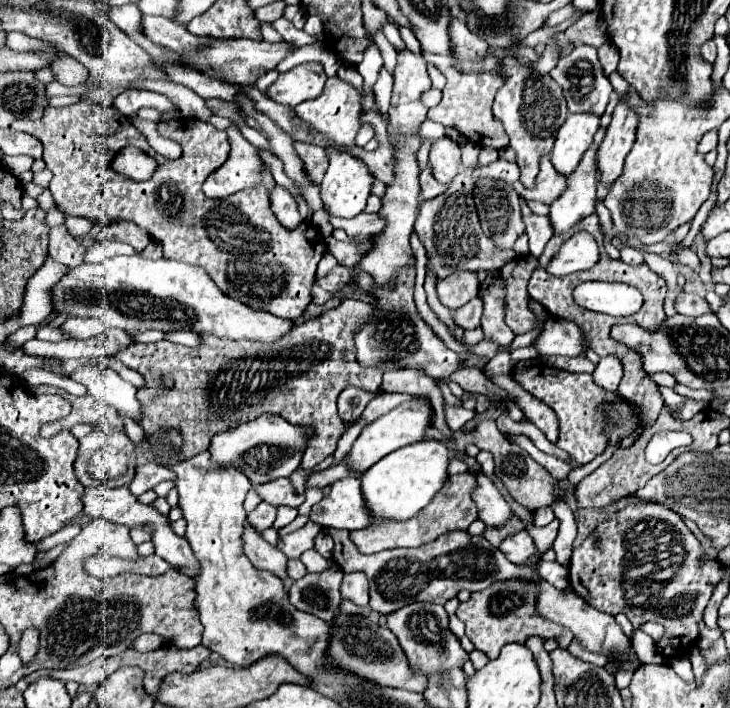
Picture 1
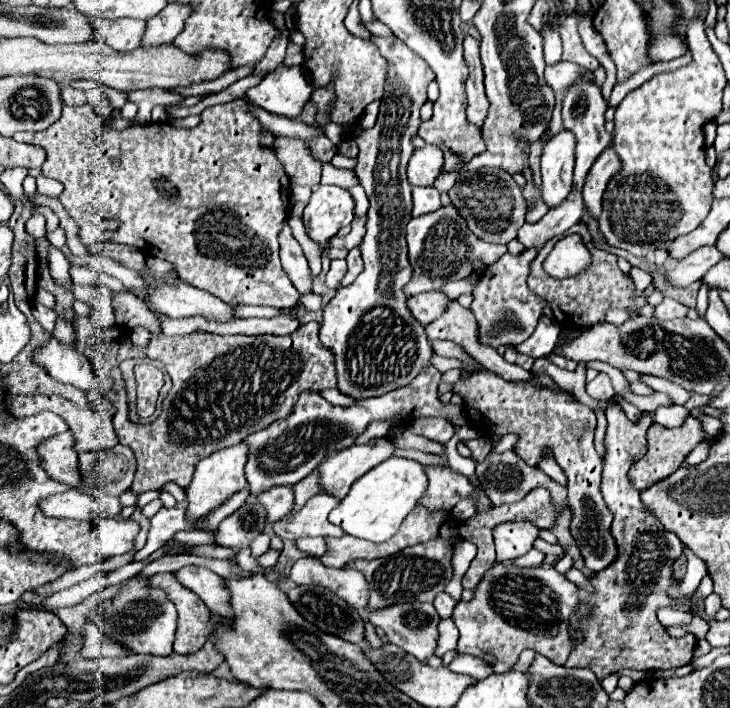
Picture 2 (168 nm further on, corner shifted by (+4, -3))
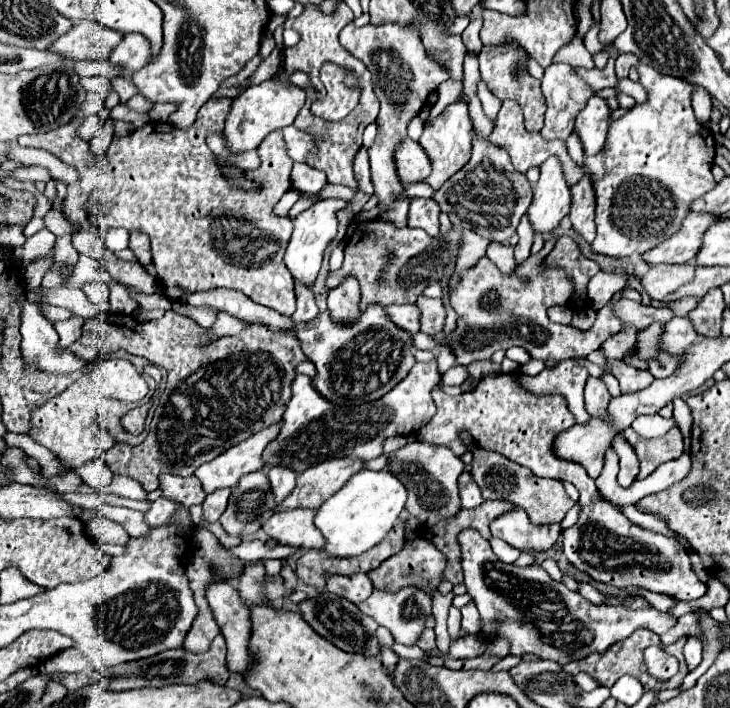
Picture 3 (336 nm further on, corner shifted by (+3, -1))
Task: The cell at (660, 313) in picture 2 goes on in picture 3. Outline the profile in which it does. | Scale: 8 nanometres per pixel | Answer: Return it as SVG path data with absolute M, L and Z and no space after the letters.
M621 298L613 304L613 312L621 320L623 326L631 324L637 330L645 330L653 322L667 324L673 318L673 312L667 306L661 306L661 308L643 306L641 302L633 302L633 300L625 300L625 298Z

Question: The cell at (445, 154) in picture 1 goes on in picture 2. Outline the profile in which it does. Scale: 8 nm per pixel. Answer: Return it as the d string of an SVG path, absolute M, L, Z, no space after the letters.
M422 146L414 150L408 162L408 180L412 186L432 186L444 166L444 154L438 146Z

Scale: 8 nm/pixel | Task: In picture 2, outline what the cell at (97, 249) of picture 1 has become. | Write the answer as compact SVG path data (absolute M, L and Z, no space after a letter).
M50 246L50 274L56 286L62 286L66 292L72 292L72 278L68 274L70 260L54 246Z

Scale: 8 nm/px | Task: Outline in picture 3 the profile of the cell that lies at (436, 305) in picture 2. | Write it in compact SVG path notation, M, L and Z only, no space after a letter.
M401 304L401 306L387 306L385 308L387 318L401 330L407 330L411 334L419 332L419 310L415 310L413 304Z

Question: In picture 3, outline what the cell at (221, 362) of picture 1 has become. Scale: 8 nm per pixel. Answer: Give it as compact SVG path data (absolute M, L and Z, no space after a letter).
M173 310L165 312L158 320L139 324L135 318L125 314L111 314L111 322L103 316L95 316L85 320L83 334L77 342L73 342L67 352L75 354L81 360L93 362L95 350L125 350L137 356L147 358L151 364L164 368L169 374L167 388L161 394L161 402L151 420L151 432L139 446L123 446L117 460L117 444L101 454L113 474L127 474L143 486L145 492L153 492L159 484L159 474L175 474L175 476L193 476L193 472L223 454L227 448L239 444L255 430L269 426L271 422L283 416L287 400L291 398L291 382L295 378L295 366L303 362L303 352L299 342L295 342L293 334L275 334L271 330L263 330L263 326L247 326L237 336L219 338L209 346L199 346L199 324L195 320L175 314Z

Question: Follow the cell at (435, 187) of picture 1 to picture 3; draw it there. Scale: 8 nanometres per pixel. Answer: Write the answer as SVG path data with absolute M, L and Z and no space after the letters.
M431 198L411 200L407 226L421 228L431 238L437 238L439 236L439 206L437 206L437 202L431 202Z

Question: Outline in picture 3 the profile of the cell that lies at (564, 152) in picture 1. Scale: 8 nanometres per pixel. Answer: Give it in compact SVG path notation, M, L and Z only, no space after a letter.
M557 158L541 164L541 176L533 190L533 202L527 208L529 224L539 234L551 234L569 214L571 190L563 184L563 172Z

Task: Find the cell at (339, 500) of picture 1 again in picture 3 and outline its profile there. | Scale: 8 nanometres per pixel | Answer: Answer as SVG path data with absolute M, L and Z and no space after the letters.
M289 510L289 512L275 512L265 524L265 534L275 540L277 544L287 544L293 548L319 548L323 546L323 536L315 530L313 524L313 510Z

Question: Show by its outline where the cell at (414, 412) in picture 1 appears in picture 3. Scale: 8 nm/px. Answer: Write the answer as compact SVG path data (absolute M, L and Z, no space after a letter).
M351 458L327 460L327 462L311 466L309 470L297 476L297 486L279 504L279 510L283 512L295 510L295 508L317 510L339 488L343 488L345 482L359 470L363 470L363 462L361 460L351 462Z

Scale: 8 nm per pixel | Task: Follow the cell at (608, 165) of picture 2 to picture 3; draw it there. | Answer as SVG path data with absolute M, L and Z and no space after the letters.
M585 174L583 180L579 180L571 188L569 218L571 218L573 230L589 244L595 240L595 200L593 198L595 194L591 190L591 180Z

